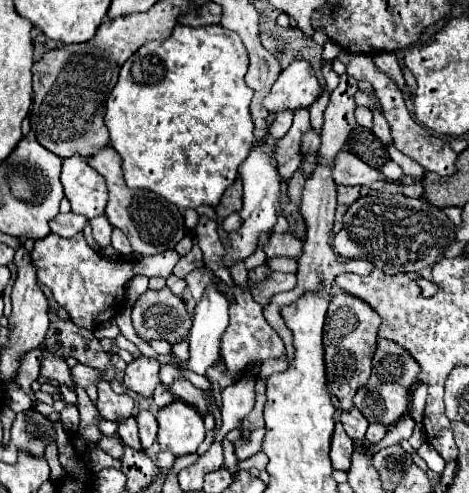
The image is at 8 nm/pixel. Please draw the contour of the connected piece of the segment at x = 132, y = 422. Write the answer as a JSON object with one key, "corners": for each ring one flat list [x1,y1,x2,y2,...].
{"corners":[[128,417,126,421,122,421,122,423,118,425,118,435,120,435,120,439,122,439,128,447,132,447,132,449,136,449,136,451,142,449,142,447,140,447,140,439,138,439,138,425,136,425,136,419,134,419,134,417]]}

